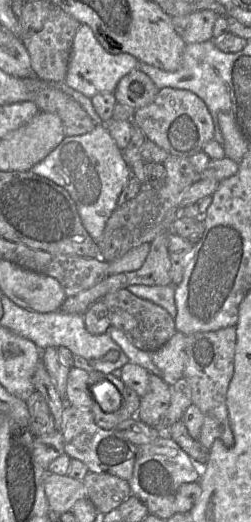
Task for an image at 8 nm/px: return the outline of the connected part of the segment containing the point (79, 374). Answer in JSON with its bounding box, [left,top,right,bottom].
[66,367,125,409]

